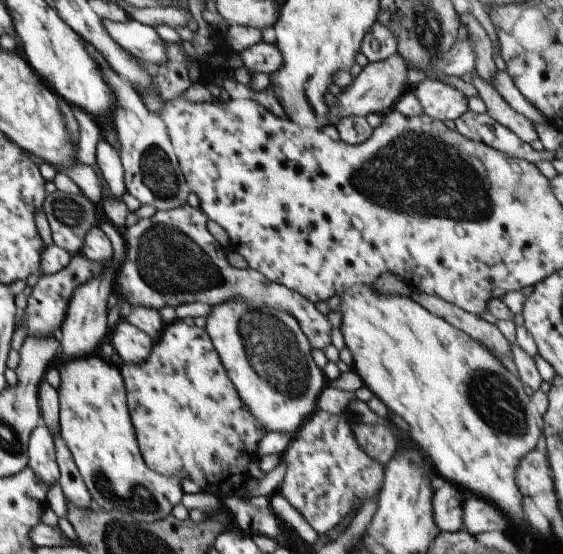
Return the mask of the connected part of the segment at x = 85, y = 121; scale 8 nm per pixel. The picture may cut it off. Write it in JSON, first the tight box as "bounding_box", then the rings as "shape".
{"bounding_box":[71,106,102,178],"shape":[[[71,106],[72,113],[79,125],[78,136],[78,161],[86,166],[94,168],[101,178],[99,173],[98,162],[96,160],[96,148],[102,132],[100,125],[84,110],[80,110],[78,106]]]}

